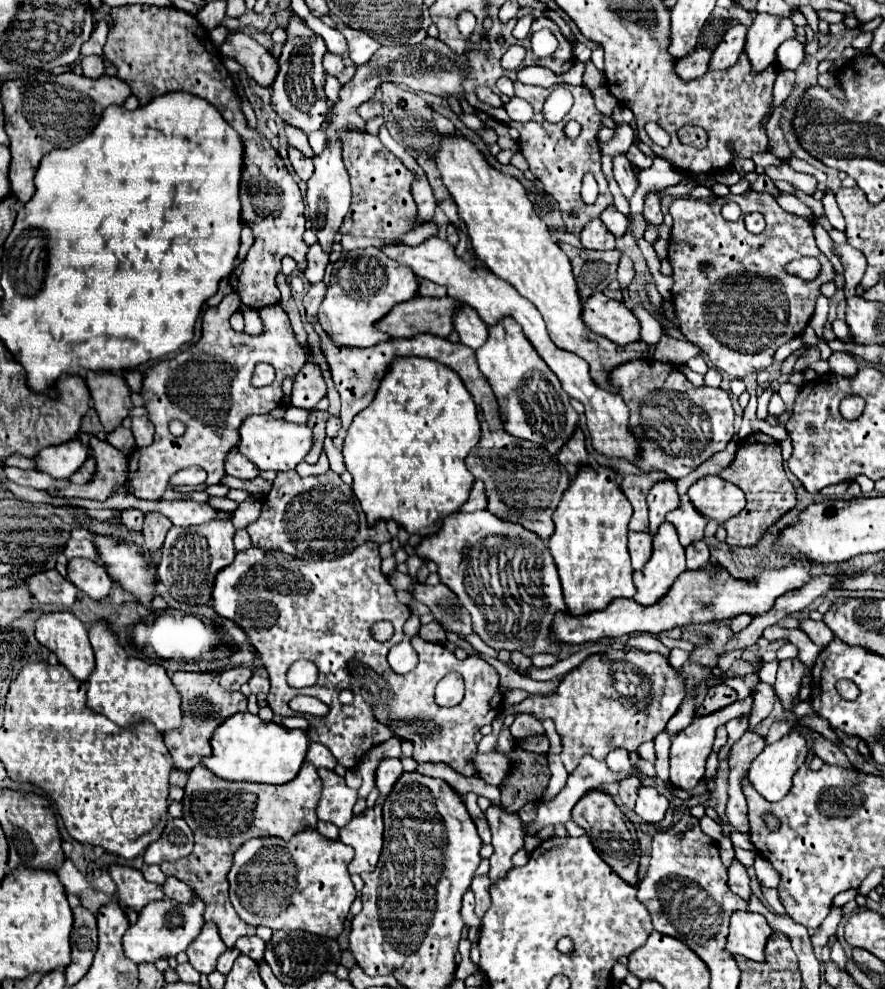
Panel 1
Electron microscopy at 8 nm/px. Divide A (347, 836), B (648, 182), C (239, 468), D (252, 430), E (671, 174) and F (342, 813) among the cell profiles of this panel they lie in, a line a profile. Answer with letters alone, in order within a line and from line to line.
A
B E
C
D
F

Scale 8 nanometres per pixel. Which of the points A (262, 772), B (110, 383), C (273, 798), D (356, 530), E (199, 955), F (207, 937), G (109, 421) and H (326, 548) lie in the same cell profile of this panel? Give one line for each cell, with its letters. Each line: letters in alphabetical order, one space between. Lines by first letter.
A
B G
C
D H
E F

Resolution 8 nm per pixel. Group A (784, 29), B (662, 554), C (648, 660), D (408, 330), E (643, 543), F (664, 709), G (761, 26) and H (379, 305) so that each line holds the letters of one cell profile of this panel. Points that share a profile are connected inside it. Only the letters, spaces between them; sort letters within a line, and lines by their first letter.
A G
B
C F
D
E
H

